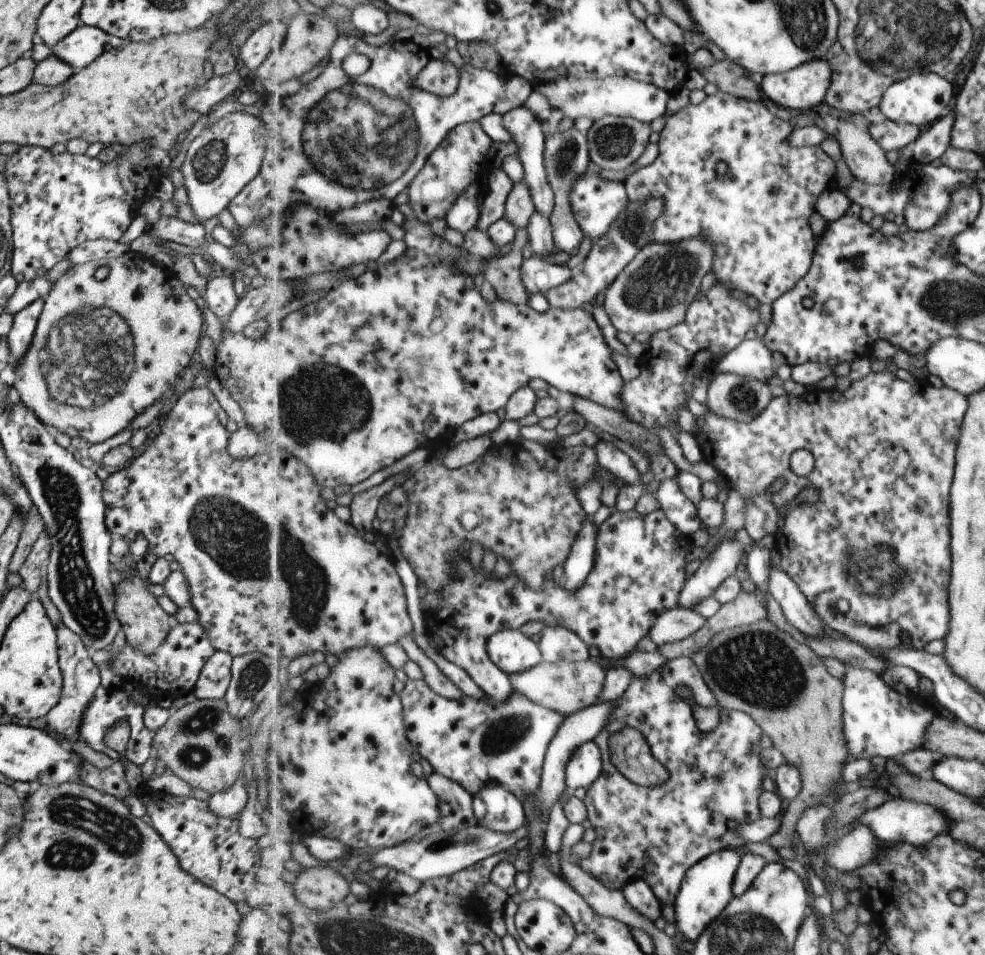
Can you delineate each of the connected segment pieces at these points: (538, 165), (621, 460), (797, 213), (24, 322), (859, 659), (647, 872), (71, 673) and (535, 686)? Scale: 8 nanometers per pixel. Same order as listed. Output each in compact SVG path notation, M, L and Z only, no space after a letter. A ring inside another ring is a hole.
M519 106L510 112L503 115L505 122L505 128L513 134L513 141L519 144L518 156L524 166L525 181L527 186L530 187L531 195L533 196L536 211L543 216L549 216L551 218L553 214L553 208L555 208L555 190L549 183L546 161L545 161L545 148L546 138L543 136L543 128L541 128L541 121L537 119L537 116L525 108L525 106Z
M597 441L594 445L597 452L600 466L609 471L614 477L623 480L627 485L634 485L639 483L639 470L635 468L633 460L613 444Z
M717 92L712 96L708 96L701 104L688 104L685 108L671 115L660 131L660 139L658 140L659 153L654 162L647 167L639 169L626 180L626 190L630 201L633 202L649 202L651 198L659 198L664 201L666 209L663 214L655 220L653 240L651 243L657 244L673 244L675 242L690 241L693 238L707 238L707 242L713 244L715 248L715 261L713 262L712 272L716 278L716 283L723 286L731 286L733 290L739 290L754 298L756 303L766 303L773 305L783 294L794 290L795 286L802 281L803 278L810 274L811 266L814 266L815 252L818 249L815 240L814 231L811 228L811 216L815 214L819 196L823 192L829 190L835 183L835 172L837 172L837 163L821 150L820 146L795 148L792 146L792 136L795 127L791 121L781 120L775 114L771 114L771 110L765 104L757 104L753 100L740 98L735 94L727 92ZM725 162L729 167L727 176L717 174L717 164Z
M37 298L29 306L13 315L13 324L11 324L5 338L7 348L9 348L9 354L7 354L9 356L7 365L11 366L9 368L15 368L19 364L19 360L25 358L25 352L27 352L27 348L31 344L31 338L33 338L42 305L43 299Z
M808 636L806 639L808 646L819 654L819 657L836 658L844 666L859 666L865 670L873 670L877 674L887 671L883 658L864 648L855 639L852 641L849 639L837 640L837 638L829 640L829 638L813 638L813 636Z
M691 657L671 659L661 670L653 674L635 676L631 686L625 694L613 702L613 714L595 742L601 750L603 772L594 786L585 788L583 802L587 806L587 818L593 825L598 839L594 842L594 849L589 859L580 863L580 868L589 872L594 878L599 878L611 890L622 890L627 884L635 880L645 880L655 897L662 904L675 905L679 892L682 890L683 880L687 870L721 850L743 850L745 840L729 830L729 820L747 824L762 818L759 802L763 795L763 775L773 778L773 772L765 768L761 762L761 726L745 712L737 710L721 710L721 724L711 732L699 732L695 722L693 708L695 706L715 708L717 698L703 680L703 674ZM677 688L689 688L694 704L691 706L677 696ZM637 728L645 736L653 755L669 770L671 778L661 787L641 787L628 780L615 767L610 752L610 738L625 729Z
M62 622L54 628L56 633L57 648L57 664L59 672L61 672L61 694L59 700L55 702L55 706L51 706L51 710L47 710L47 714L43 716L46 724L46 730L57 736L66 737L68 740L79 739L79 722L83 712L87 708L87 704L91 702L95 690L100 686L100 670L90 659L89 650L83 647L81 640L66 628Z
M593 656L585 661L544 661L523 673L509 674L509 680L513 684L515 693L523 694L527 700L569 717L592 705L597 705L599 698L603 695L603 684L606 682L607 672L608 669L596 662L596 657Z

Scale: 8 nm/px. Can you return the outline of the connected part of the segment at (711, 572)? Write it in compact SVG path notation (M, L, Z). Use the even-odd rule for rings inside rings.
M746 528L739 530L733 538L720 541L711 558L702 561L702 565L690 576L679 594L679 607L695 610L701 600L714 597L717 588L736 573L742 573L745 548L753 544Z

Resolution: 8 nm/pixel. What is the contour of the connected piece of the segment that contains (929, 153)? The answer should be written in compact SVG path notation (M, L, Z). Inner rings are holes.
M954 112L947 117L939 118L931 130L924 130L920 138L915 141L912 157L920 164L931 164L940 158L950 146L950 133L953 127Z

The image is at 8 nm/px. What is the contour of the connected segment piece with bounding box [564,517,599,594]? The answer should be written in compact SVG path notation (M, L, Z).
M591 518L583 524L583 530L575 542L569 558L564 564L564 574L567 577L564 589L575 594L581 586L585 586L591 572L595 569L596 554L598 553L598 530Z

